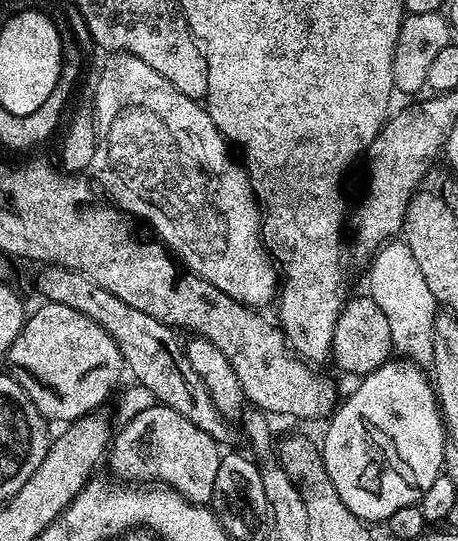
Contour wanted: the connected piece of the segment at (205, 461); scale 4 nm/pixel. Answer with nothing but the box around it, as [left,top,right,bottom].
[109,403,221,505]

